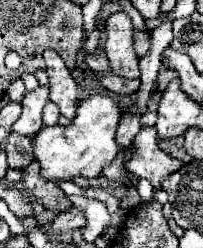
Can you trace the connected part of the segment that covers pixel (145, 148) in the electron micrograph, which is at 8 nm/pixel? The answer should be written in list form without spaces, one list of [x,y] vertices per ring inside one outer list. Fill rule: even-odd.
[[[142,128],[134,138],[134,156],[126,162],[126,170],[138,178],[146,178],[156,190],[160,190],[160,182],[182,168],[182,162],[168,156],[158,146],[156,128]]]

